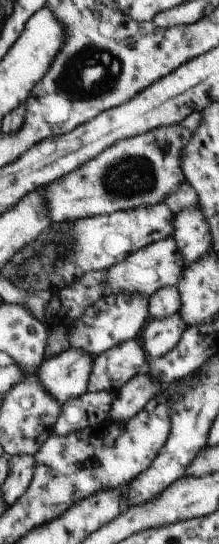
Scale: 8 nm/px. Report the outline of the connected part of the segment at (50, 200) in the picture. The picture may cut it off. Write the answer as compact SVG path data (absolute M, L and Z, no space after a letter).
M179 124L160 126L145 134L115 142L77 170L45 185L45 208L51 225L106 215L138 206L164 203L186 178L181 168L181 150L193 132Z

